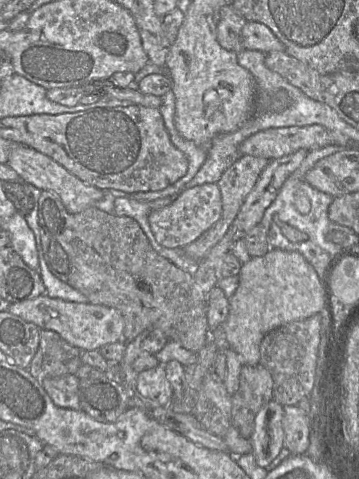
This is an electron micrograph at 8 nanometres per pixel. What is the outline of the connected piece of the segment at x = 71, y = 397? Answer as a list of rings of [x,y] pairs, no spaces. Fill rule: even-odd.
[[[76,374],[45,378],[41,384],[57,407],[82,410],[78,396],[79,378]]]

